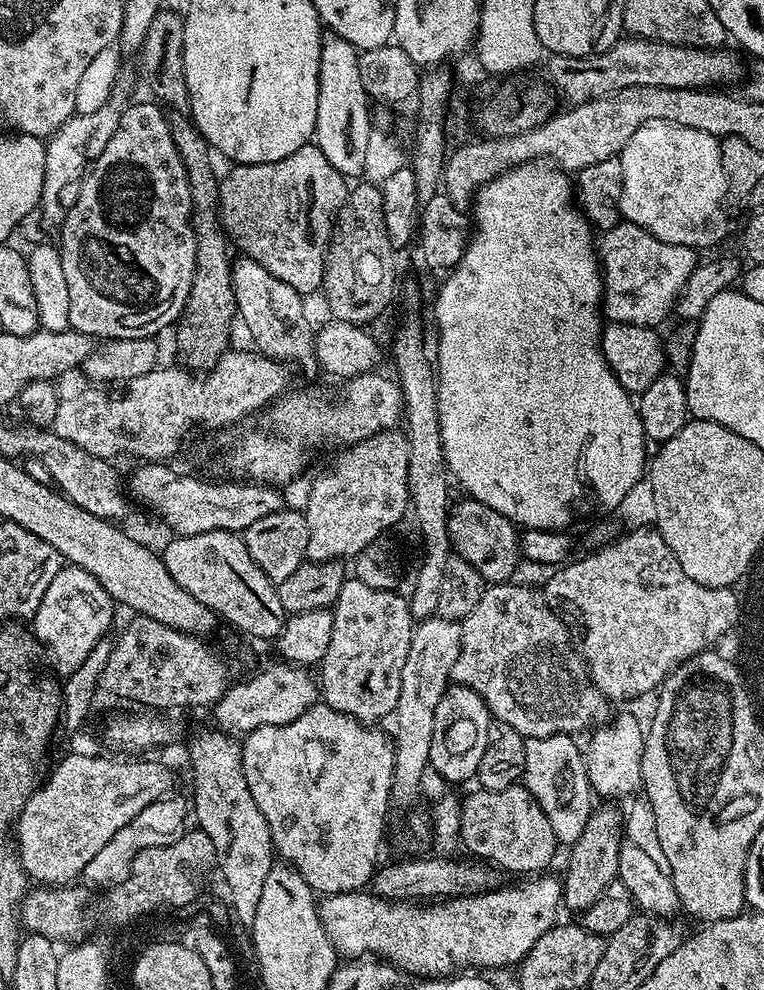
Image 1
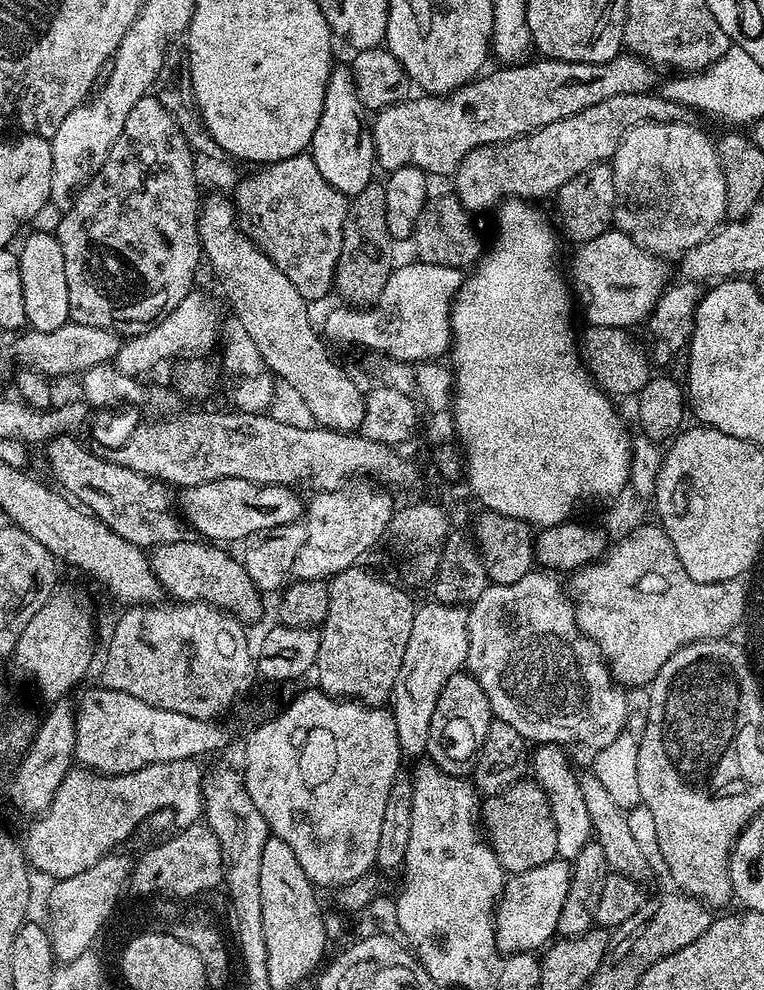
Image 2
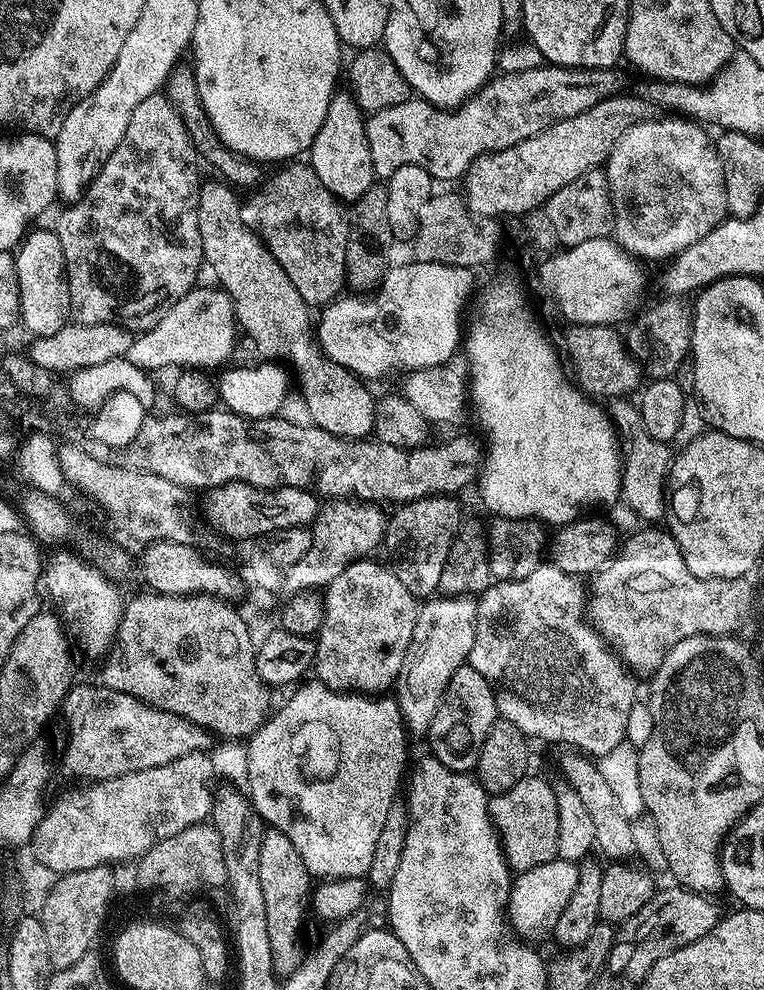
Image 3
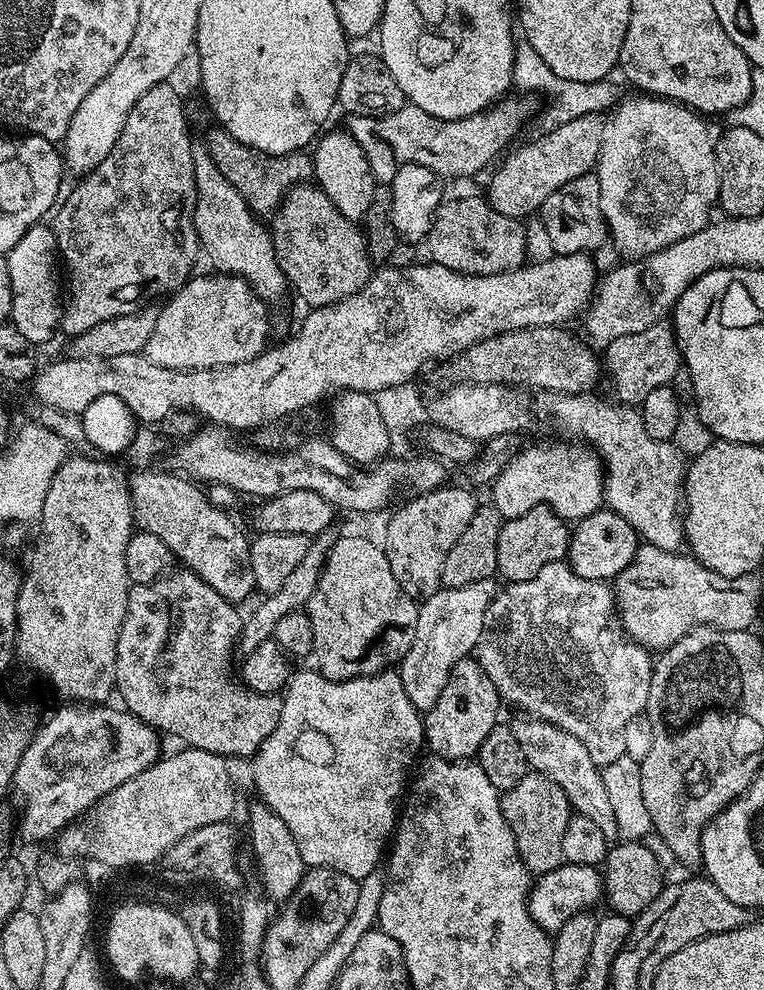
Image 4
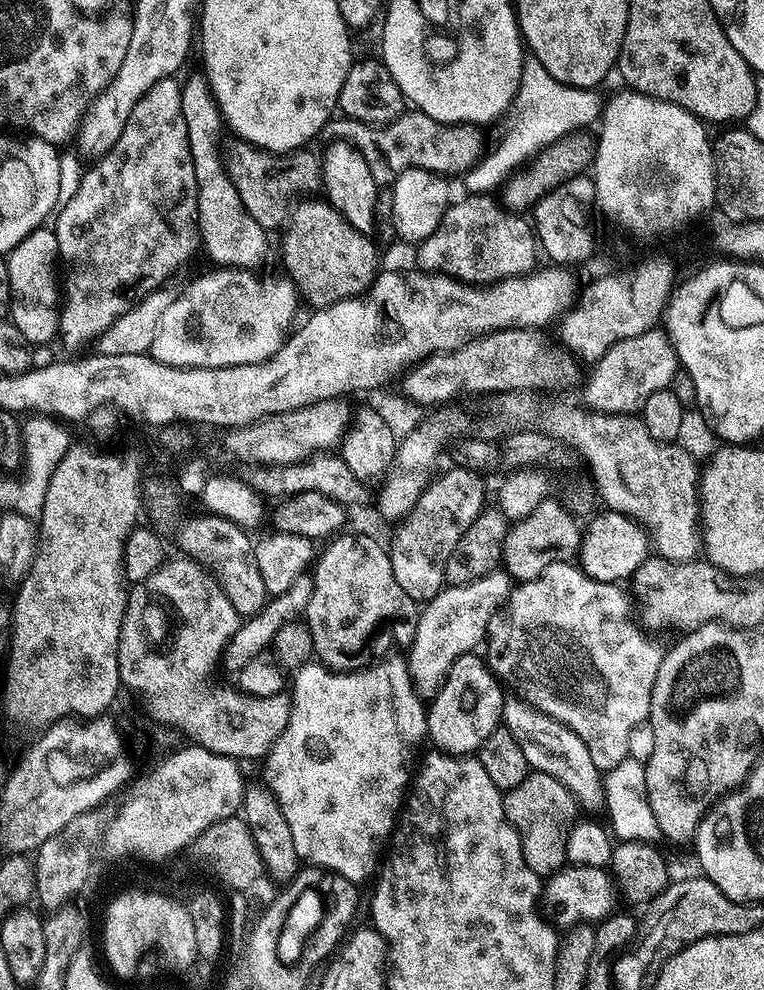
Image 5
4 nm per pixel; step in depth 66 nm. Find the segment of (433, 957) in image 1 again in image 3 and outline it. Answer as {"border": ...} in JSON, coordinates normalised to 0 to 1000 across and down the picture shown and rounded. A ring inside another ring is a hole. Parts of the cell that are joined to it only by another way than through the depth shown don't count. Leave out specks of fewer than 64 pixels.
{"border":[[[725,868],[699,879],[679,882],[670,890],[670,903],[665,908],[664,928],[682,946],[717,945],[730,935],[730,926],[741,919],[741,911],[758,893],[759,873],[751,869]]]}

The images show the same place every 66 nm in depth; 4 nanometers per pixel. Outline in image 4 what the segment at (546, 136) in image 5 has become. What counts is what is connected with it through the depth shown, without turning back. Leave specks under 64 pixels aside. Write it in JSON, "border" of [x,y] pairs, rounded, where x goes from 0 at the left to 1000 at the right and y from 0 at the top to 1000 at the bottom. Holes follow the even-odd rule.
{"border":[[[687,39],[674,43],[673,71],[670,72],[671,86],[688,93],[712,93],[717,97],[717,107],[712,113],[713,128],[724,129],[757,118],[781,116],[788,111],[797,112],[808,103],[801,99],[798,79],[779,81],[776,84],[746,83],[733,80],[724,75],[715,63],[704,56],[704,51]]]}

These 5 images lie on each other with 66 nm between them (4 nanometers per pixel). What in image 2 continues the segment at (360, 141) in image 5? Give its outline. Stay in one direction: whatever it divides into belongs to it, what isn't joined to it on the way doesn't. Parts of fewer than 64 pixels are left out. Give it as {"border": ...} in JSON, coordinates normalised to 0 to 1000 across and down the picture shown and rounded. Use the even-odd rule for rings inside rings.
{"border":[[[813,55],[798,63],[741,63],[740,61],[719,61],[702,59],[698,65],[675,63],[671,69],[654,69],[651,73],[640,72],[627,79],[616,81],[598,89],[585,99],[572,99],[565,95],[550,95],[550,98],[524,101],[509,109],[496,110],[491,114],[492,122],[486,122],[487,146],[492,149],[492,164],[504,175],[521,172],[533,166],[541,166],[559,174],[562,179],[590,179],[599,172],[607,160],[622,149],[637,145],[656,145],[691,133],[702,133],[720,123],[730,123],[736,119],[746,119],[772,107],[783,107],[783,103],[793,103],[793,99],[804,99],[809,95],[835,95],[857,90],[861,85],[860,70],[839,57]]]}

